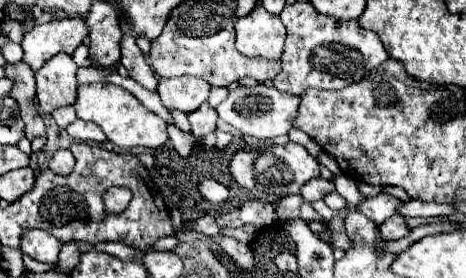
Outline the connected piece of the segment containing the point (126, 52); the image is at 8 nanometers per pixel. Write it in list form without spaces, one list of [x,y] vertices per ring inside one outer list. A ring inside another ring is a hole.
[[[126,22],[122,26],[122,30],[124,30],[124,38],[122,38],[122,60],[120,62],[128,70],[130,78],[134,78],[146,90],[156,92],[158,80],[154,78],[154,70],[148,66],[144,54],[136,46],[136,38],[134,38],[134,34],[132,34],[132,30],[130,30],[130,26]]]

